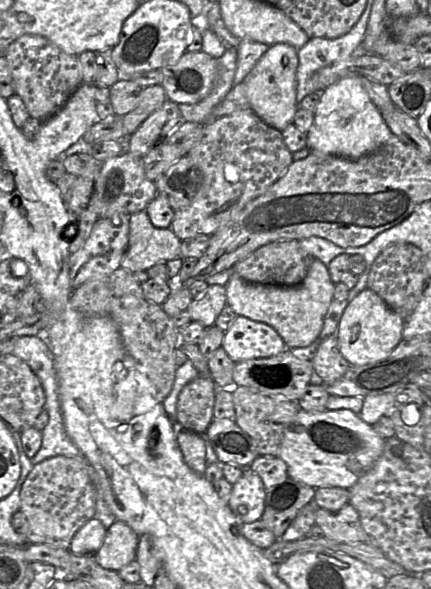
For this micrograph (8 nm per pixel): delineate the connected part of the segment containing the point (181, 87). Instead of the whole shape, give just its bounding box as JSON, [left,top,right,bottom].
[161,50,217,104]

